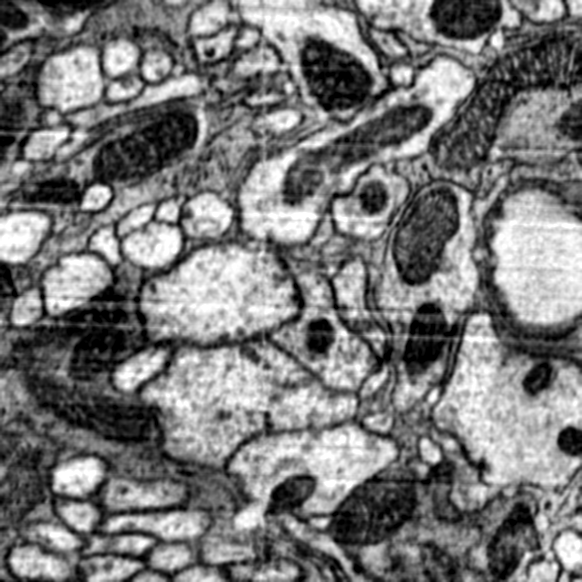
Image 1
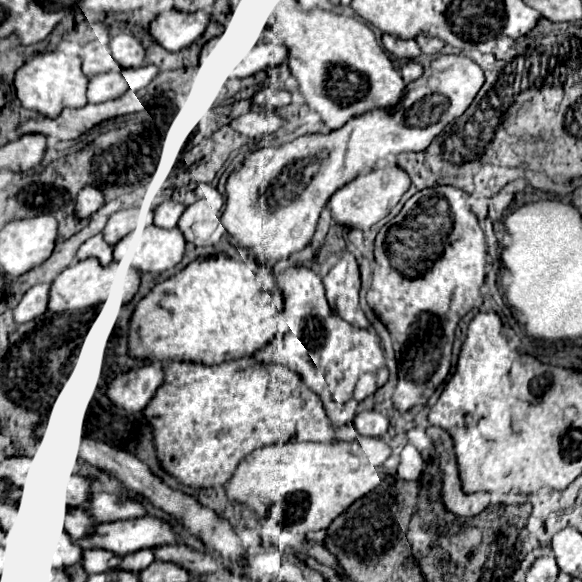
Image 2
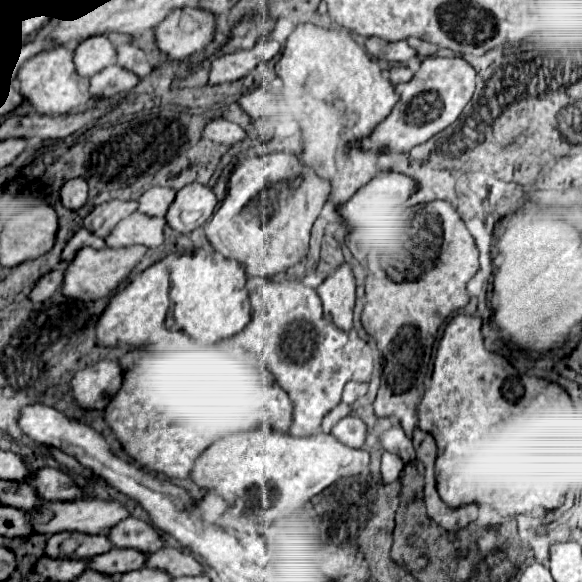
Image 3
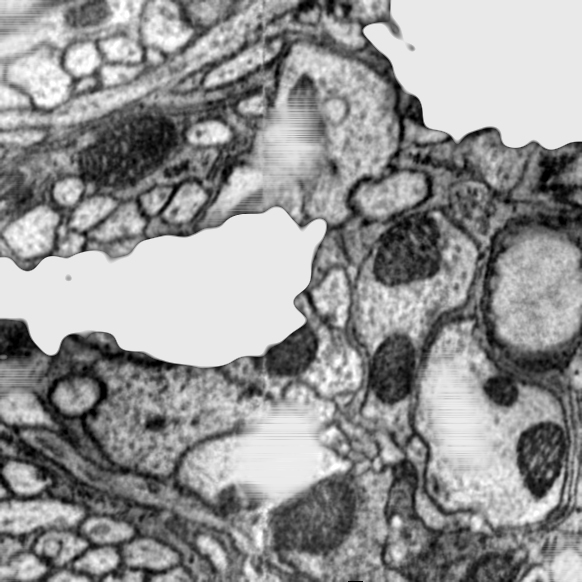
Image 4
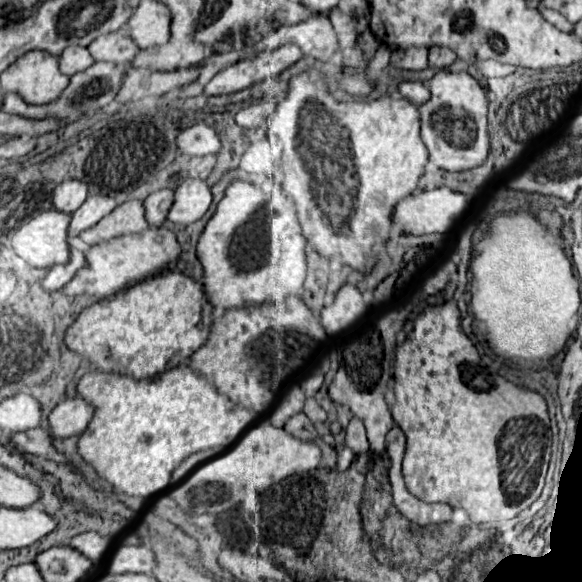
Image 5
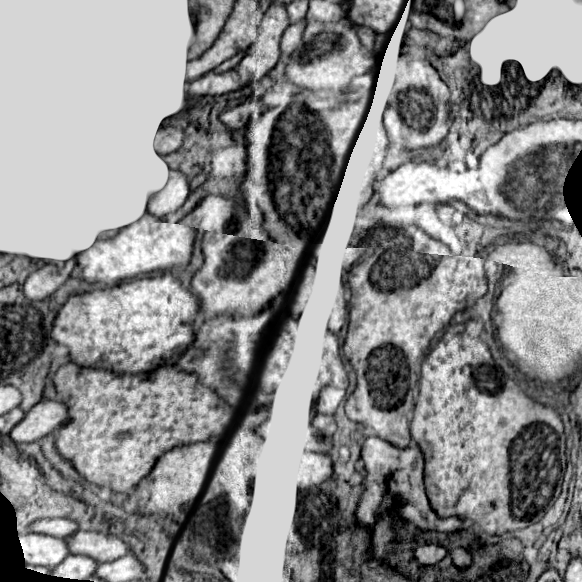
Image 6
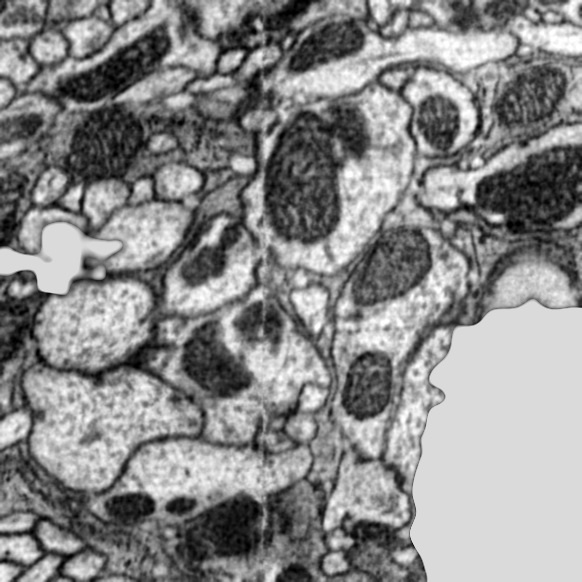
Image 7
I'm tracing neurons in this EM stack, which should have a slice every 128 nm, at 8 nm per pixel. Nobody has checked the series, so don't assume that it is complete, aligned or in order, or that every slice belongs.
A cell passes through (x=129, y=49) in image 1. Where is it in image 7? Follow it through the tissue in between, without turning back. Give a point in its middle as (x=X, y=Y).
(x=48, y=49)

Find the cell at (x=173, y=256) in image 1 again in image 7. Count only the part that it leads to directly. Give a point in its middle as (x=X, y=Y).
(x=102, y=197)

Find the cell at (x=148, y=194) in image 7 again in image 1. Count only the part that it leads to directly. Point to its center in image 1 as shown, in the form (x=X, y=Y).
(x=169, y=212)

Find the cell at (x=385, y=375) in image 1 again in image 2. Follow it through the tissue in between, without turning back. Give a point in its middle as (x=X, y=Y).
(x=365, y=386)

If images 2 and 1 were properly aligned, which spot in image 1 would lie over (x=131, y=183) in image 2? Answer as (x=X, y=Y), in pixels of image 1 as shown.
(x=131, y=177)

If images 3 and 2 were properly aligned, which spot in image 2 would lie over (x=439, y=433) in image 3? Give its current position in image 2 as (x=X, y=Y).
(x=448, y=431)

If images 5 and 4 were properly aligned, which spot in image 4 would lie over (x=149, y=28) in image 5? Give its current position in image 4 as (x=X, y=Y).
(x=145, y=24)

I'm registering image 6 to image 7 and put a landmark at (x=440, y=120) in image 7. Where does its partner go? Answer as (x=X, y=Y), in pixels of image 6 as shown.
(x=418, y=114)

